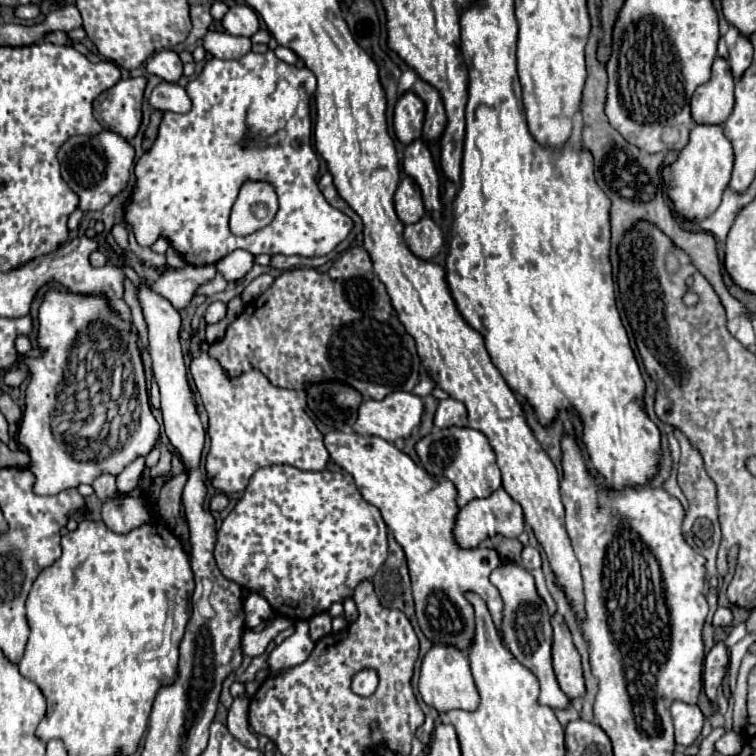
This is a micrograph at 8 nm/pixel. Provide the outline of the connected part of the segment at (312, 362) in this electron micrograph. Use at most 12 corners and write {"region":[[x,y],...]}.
{"region":[[364,248],[282,272],[210,344],[230,376],[412,392],[414,338]]}

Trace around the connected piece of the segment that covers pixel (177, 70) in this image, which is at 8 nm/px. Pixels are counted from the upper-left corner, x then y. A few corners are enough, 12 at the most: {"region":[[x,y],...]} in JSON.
{"region":[[162,50],[146,62],[146,72],[178,82],[182,62],[176,52]]}

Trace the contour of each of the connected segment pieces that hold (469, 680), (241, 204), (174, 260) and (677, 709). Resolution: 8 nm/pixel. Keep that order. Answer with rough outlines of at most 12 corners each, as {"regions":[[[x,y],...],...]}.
{"regions":[[[434,644],[418,690],[438,712],[476,710],[468,656]],[[246,182],[230,230],[248,236],[270,224],[278,197],[268,182]],[[176,248],[166,250],[166,262],[172,268],[184,268],[186,260]],[[674,702],[676,744],[694,744],[704,724],[696,704]]]}

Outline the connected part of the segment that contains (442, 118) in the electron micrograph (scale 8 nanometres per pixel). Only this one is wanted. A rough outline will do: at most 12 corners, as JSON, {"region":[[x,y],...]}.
{"region":[[418,80],[412,88],[426,104],[424,138],[438,142],[446,112],[436,88]]}

